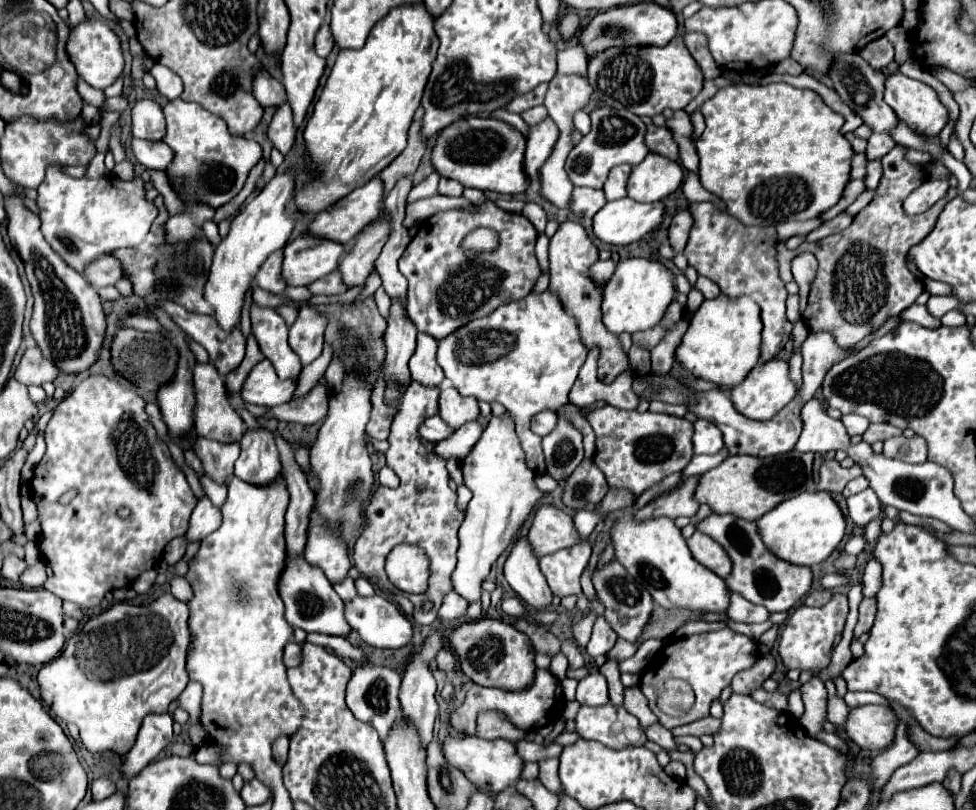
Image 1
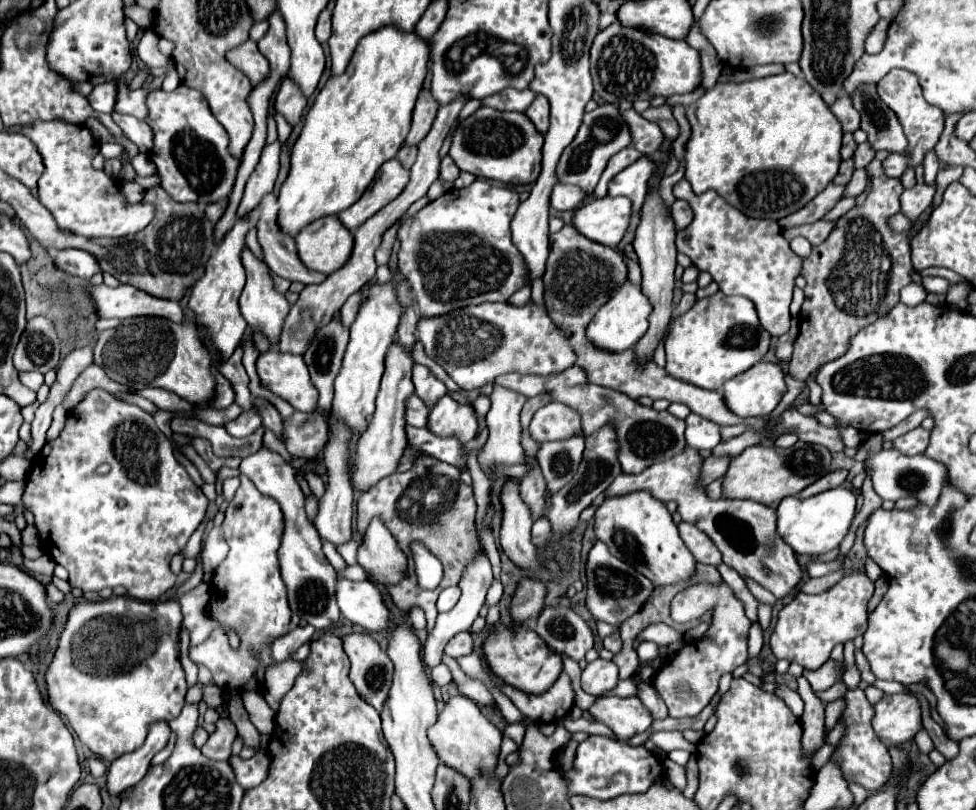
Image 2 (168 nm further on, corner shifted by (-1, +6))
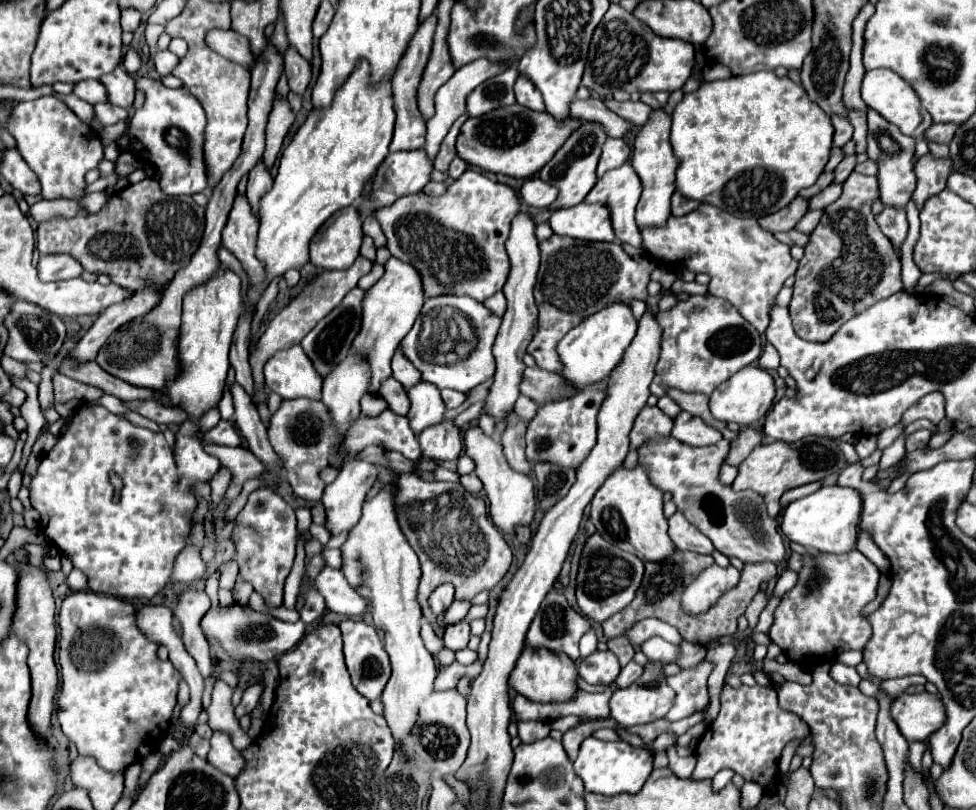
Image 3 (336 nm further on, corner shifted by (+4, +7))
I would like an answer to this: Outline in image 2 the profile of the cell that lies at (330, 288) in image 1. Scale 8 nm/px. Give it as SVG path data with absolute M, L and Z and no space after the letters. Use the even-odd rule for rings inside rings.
M273 193L265 195L259 205L261 205L261 217L257 223L257 235L269 269L289 281L301 281L303 285L323 283L325 275L317 271L307 271L307 267L297 259L293 237L289 237L279 227L275 195Z

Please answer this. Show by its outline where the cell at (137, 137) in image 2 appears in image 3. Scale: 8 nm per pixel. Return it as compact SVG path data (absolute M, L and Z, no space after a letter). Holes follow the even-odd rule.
M108 102L94 106L94 122L98 122L100 126L110 126L110 124L116 124L126 118L128 118L128 112L124 108L116 108Z

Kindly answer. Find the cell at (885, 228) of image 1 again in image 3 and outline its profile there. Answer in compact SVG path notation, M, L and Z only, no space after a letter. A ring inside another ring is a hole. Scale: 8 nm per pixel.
M852 172L846 182L842 184L842 196L824 208L820 224L810 234L810 242L804 246L804 258L798 262L796 282L794 282L794 296L788 306L794 332L804 340L824 342L828 340L848 318L862 312L864 308L876 304L882 298L888 298L902 290L900 282L900 260L894 254L888 238L880 232L874 214L872 214L872 200L878 198L878 184L874 176L864 176Z

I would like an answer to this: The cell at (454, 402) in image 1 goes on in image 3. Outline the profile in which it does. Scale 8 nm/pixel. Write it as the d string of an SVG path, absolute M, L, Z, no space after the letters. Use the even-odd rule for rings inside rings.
M444 420L438 426L426 428L420 434L418 442L420 442L422 458L436 460L436 462L456 460L462 450L462 434L452 420Z

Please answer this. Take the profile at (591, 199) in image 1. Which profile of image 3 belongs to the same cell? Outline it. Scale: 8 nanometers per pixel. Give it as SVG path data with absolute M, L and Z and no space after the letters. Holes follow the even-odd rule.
M528 178L524 182L524 186L520 188L520 198L526 206L532 208L544 208L550 206L554 202L554 198L558 196L558 190L554 186L544 184L540 178Z

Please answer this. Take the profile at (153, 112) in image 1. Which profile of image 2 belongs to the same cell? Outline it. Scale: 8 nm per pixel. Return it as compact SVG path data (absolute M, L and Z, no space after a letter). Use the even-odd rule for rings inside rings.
M125 83L119 85L119 93L117 93L117 103L115 103L115 111L119 113L125 113L125 115L133 115L137 119L145 119L145 115L149 113L147 111L147 99L149 91L147 89L137 89L137 91L129 91L125 87Z

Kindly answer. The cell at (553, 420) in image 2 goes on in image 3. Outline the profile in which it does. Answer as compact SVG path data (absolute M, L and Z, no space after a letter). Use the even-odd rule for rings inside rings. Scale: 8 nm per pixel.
M596 382L570 398L540 406L534 420L530 420L526 432L528 462L552 462L576 470L576 466L584 462L584 456L588 456L592 446L596 444L596 414L600 410L600 402L604 402L606 390L608 382Z

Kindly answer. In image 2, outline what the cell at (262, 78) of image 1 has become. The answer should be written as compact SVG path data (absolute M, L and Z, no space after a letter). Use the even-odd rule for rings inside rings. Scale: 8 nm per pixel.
M251 39L229 51L227 59L249 77L253 87L257 87L257 83L263 83L269 77L269 61L261 55L257 43L253 43Z

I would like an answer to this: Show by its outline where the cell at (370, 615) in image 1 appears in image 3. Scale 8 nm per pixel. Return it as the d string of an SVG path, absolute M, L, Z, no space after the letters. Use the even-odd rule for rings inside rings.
M324 566L322 572L314 578L314 586L326 600L326 606L338 614L362 616L370 610L368 602L348 586L346 578L336 568Z

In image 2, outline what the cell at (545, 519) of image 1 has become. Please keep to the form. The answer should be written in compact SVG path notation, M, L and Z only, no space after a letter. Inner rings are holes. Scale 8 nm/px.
M527 459L527 463L531 463L533 469L521 481L521 499L529 505L531 515L537 521L541 517L547 517L547 511L549 511L547 509L547 485L545 485L539 465L533 463L531 459Z

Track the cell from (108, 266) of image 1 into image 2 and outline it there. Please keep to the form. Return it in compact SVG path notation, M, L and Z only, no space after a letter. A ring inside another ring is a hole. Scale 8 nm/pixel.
M81 249L57 251L55 265L61 271L75 275L75 277L81 277L81 279L91 279L95 273L101 271L97 259L93 259L93 255L89 255L87 251L81 251Z

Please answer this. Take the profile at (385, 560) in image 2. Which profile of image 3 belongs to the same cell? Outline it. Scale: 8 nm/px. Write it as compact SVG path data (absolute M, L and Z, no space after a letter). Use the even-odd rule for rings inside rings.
M388 482L380 488L376 496L364 502L360 522L348 532L342 544L342 574L348 584L362 594L372 608L374 626L384 632L386 652L392 662L392 676L382 692L384 718L392 730L396 746L406 746L406 736L416 722L418 706L428 694L432 694L432 684L438 674L434 656L424 648L420 626L422 608L418 604L418 582L420 582L420 562L408 540L404 538L400 524L396 522L396 482Z

